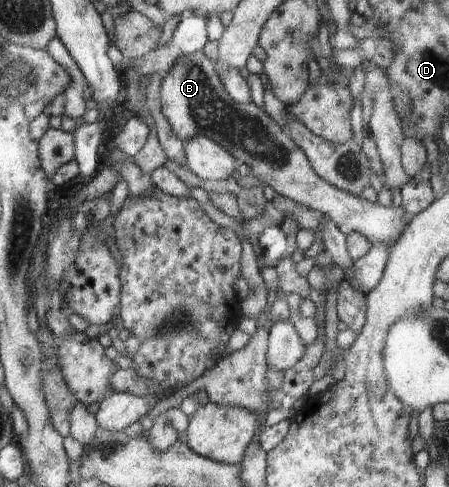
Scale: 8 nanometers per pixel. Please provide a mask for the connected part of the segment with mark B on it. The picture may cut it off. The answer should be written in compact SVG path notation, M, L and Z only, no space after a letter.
M202 52L180 54L174 67L162 78L160 104L172 133L180 141L184 143L202 135L221 144L240 164L250 167L250 174L264 181L281 197L328 215L343 235L359 232L372 245L384 243L391 249L410 223L405 222L405 212L408 211L402 205L385 207L378 202L370 203L360 195L346 193L319 177L302 149L293 143L288 131L280 127L264 109L258 109L252 103L240 105L233 100L222 84L216 63Z

